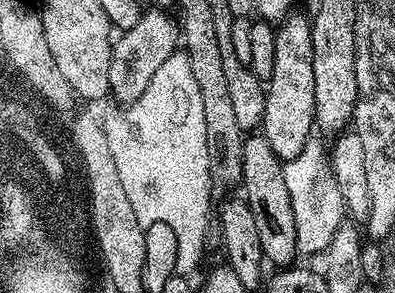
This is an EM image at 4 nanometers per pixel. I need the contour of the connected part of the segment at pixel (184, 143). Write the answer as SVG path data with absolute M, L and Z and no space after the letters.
M177 52L153 72L149 88L141 92L136 102L130 103L120 114L111 114L102 119L103 131L109 140L109 152L113 152L113 164L117 164L117 176L121 176L121 188L133 204L133 212L144 228L166 228L177 236L177 260L186 263L187 258L203 250L207 238L207 217L212 217L213 197L211 194L210 154L206 140L204 105L201 102L201 89L192 73L189 56Z

